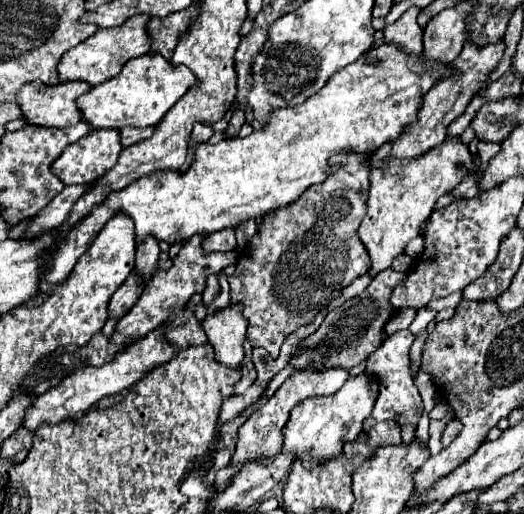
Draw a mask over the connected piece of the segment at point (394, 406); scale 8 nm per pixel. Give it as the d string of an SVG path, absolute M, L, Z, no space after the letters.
M401 330L395 332L391 336L387 336L387 340L383 342L383 346L379 350L375 350L369 358L367 358L367 366L365 366L365 376L369 378L377 378L379 384L379 396L375 400L373 412L369 414L369 418L363 422L363 432L371 430L371 424L383 422L385 418L395 418L401 426L401 436L403 436L403 444L411 444L415 440L415 430L417 430L417 422L423 414L423 400L413 384L411 372L409 372L409 348L413 344L415 336L409 330Z

